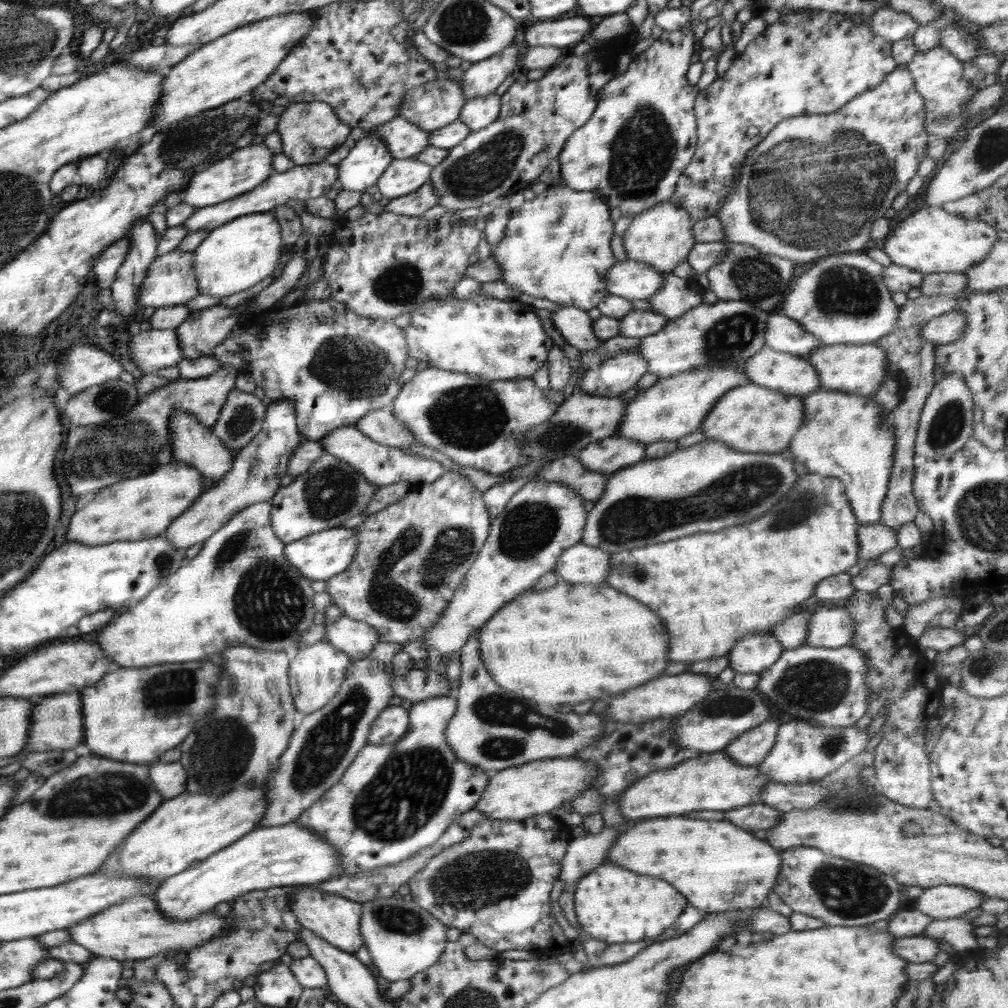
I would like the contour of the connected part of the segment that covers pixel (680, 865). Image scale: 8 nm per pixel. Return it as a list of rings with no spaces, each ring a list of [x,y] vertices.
[[[682,815],[654,817],[634,825],[620,834],[608,848],[604,861],[612,861],[635,874],[658,876],[670,882],[678,893],[686,896],[690,906],[703,913],[732,912],[743,909],[758,909],[767,905],[768,894],[773,892],[777,876],[782,869],[781,853],[764,839],[754,837],[753,832],[738,828],[730,821],[696,820]]]

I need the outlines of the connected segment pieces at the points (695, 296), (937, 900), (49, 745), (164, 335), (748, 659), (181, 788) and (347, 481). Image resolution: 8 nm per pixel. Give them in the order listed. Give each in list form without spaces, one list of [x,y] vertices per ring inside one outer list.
[[[668,272],[662,288],[658,288],[656,294],[652,294],[643,306],[662,313],[668,320],[674,320],[701,305],[703,294],[704,290],[694,279],[680,278]]]
[[[942,884],[925,889],[921,896],[914,900],[913,908],[923,914],[932,916],[935,920],[945,920],[962,917],[962,914],[978,909],[986,900],[987,898],[984,894],[966,888],[964,885]]]
[[[66,693],[42,696],[33,708],[32,732],[26,740],[24,750],[46,752],[48,750],[68,750],[85,742],[84,703],[80,693]]]
[[[150,329],[129,336],[132,361],[148,374],[153,368],[176,366],[182,358],[176,329]]]
[[[769,631],[747,634],[727,653],[728,664],[736,674],[759,674],[773,666],[784,650],[782,643]]]
[[[180,762],[174,764],[158,764],[152,768],[152,782],[158,786],[158,794],[165,800],[174,798],[186,791],[186,780],[188,775],[186,769]]]
[[[324,454],[306,473],[295,476],[287,486],[279,487],[270,500],[271,528],[280,541],[288,544],[322,530],[340,527],[352,516],[358,516],[366,510],[376,490],[378,485],[368,482],[368,479],[350,467],[348,462]]]

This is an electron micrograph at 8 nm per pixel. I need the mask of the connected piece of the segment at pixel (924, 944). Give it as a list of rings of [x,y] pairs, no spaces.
[[[912,936],[896,938],[892,953],[910,963],[930,962],[941,951],[941,942],[934,938]]]

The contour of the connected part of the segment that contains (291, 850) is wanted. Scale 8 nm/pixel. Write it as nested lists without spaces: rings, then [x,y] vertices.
[[[290,822],[282,826],[269,826],[254,829],[242,836],[230,846],[211,854],[208,858],[197,862],[194,866],[184,870],[181,874],[174,874],[164,880],[161,888],[153,894],[157,900],[159,910],[169,920],[181,922],[197,918],[214,909],[222,902],[236,900],[241,894],[251,891],[268,890],[275,887],[312,886],[326,880],[336,879],[340,868],[340,854],[334,846],[328,844],[318,834],[306,830],[304,826]]]

